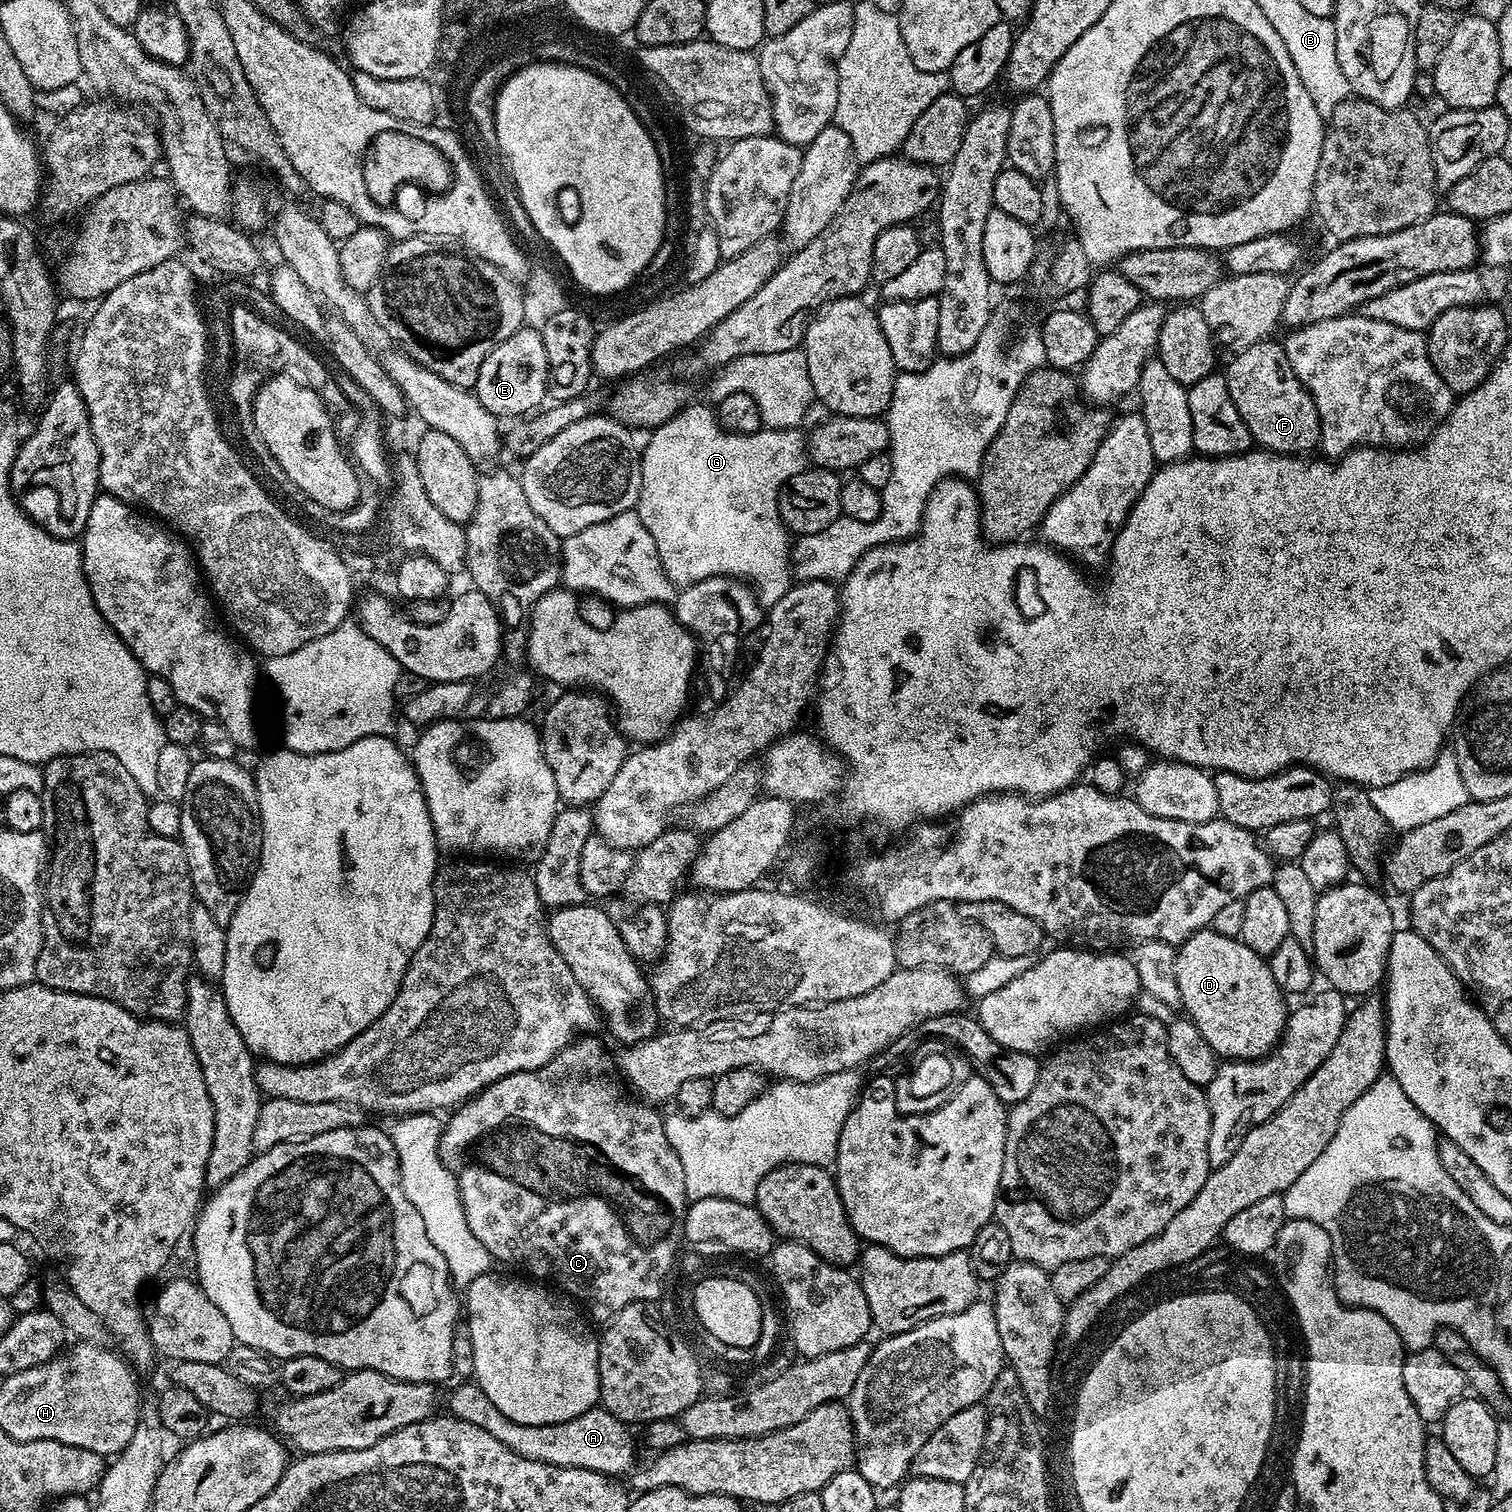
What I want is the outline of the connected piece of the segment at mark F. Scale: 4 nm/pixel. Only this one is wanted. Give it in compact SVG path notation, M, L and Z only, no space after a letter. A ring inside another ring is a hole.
M1272 338L1260 340L1233 355L1236 357L1226 371L1230 398L1234 398L1242 422L1246 422L1253 441L1261 449L1281 454L1308 454L1320 443L1318 410L1311 394L1294 374L1283 343L1274 341Z

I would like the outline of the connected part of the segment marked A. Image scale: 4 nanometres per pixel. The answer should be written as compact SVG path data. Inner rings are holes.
M460 1382L460 1385L448 1396L447 1411L462 1422L470 1422L486 1434L494 1434L502 1446L517 1452L522 1458L546 1462L563 1468L581 1468L594 1470L603 1476L618 1478L631 1473L636 1460L636 1448L632 1445L629 1425L610 1414L603 1406L586 1410L586 1414L571 1416L566 1422L557 1424L523 1424L514 1422L475 1382Z

